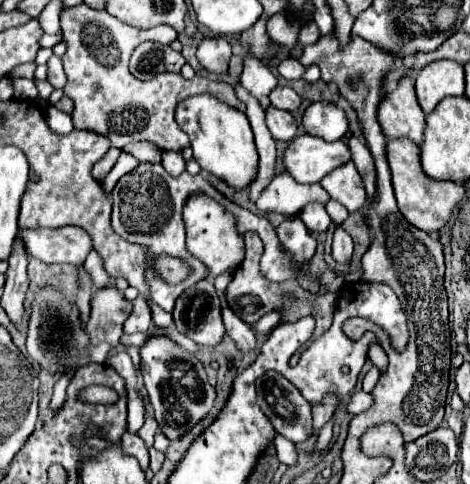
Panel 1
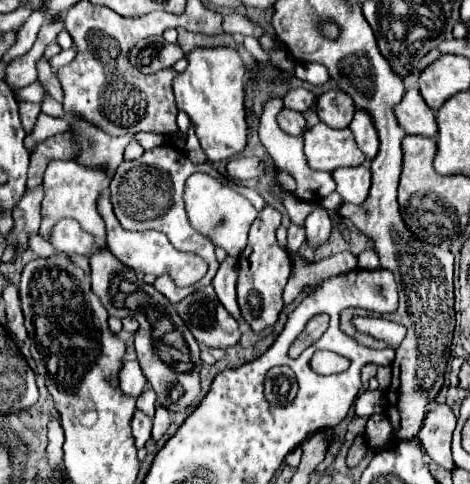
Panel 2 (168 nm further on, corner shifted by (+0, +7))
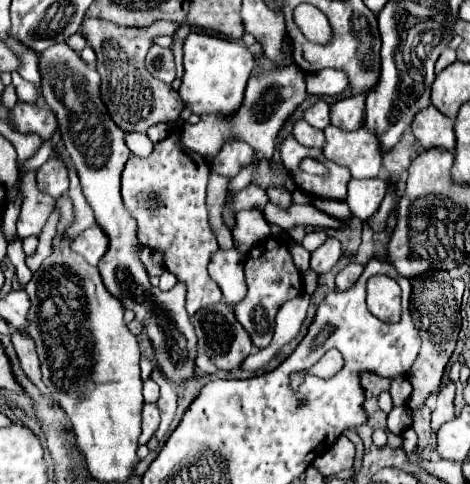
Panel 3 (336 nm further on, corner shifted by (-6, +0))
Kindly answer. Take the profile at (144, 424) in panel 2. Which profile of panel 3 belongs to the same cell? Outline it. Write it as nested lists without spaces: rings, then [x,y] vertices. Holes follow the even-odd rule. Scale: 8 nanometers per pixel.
[[[146,403],[144,409],[142,409],[142,433],[140,433],[140,439],[138,439],[140,445],[146,445],[150,441],[150,437],[154,437],[156,429],[158,429],[158,423],[160,423],[158,407]]]

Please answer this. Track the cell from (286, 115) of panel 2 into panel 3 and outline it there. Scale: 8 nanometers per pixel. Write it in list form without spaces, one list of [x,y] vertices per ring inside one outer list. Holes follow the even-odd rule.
[[[304,119],[294,123],[294,137],[304,145],[304,147],[322,147],[324,145],[324,133],[312,125],[308,125]]]

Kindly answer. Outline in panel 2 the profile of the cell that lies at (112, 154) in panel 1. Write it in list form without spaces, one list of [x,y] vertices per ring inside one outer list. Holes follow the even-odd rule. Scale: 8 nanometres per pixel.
[[[52,160],[44,174],[44,202],[42,202],[42,224],[40,224],[40,236],[44,240],[50,238],[50,228],[60,220],[60,216],[70,216],[82,224],[86,232],[94,232],[96,244],[94,248],[100,248],[106,238],[104,220],[100,218],[96,210],[96,198],[106,190],[110,184],[110,176],[98,168],[84,168],[76,164],[74,160]]]

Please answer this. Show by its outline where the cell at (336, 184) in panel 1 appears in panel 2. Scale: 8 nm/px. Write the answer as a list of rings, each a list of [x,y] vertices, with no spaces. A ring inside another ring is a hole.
[[[356,166],[356,168],[336,168],[332,172],[338,188],[336,192],[342,196],[344,202],[362,204],[370,190],[370,168]]]

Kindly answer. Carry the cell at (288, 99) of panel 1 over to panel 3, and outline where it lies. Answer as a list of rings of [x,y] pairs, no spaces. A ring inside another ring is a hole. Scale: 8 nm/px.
[[[316,101],[314,105],[310,105],[310,107],[304,111],[304,119],[306,119],[312,127],[316,127],[316,129],[324,129],[324,127],[330,125],[328,113],[330,113],[328,103],[326,103],[326,101]]]

